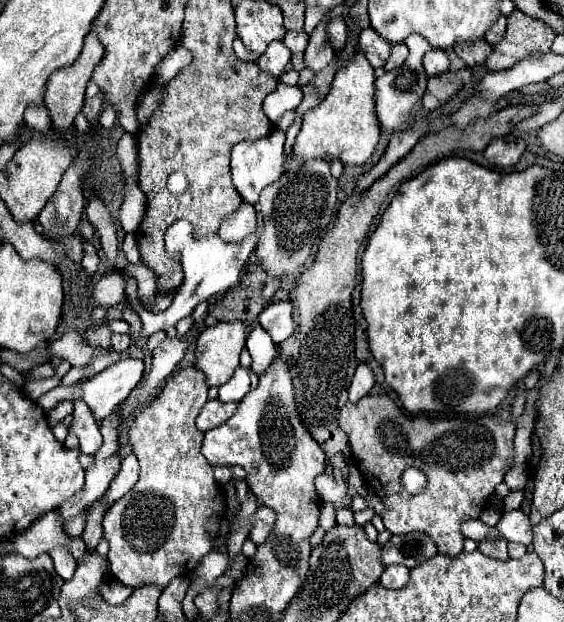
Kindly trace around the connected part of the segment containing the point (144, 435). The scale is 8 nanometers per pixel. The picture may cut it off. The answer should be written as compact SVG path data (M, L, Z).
M194 368L180 370L166 380L162 394L140 410L130 426L132 452L140 460L140 478L124 498L116 500L116 504L106 510L102 522L104 538L110 544L110 570L130 588L140 584L158 584L164 588L172 578L192 572L200 558L212 550L214 540L220 534L220 525L225 520L224 498L220 496L222 488L214 480L212 466L200 454L202 432L194 424L206 400L208 384L204 382L204 374Z

